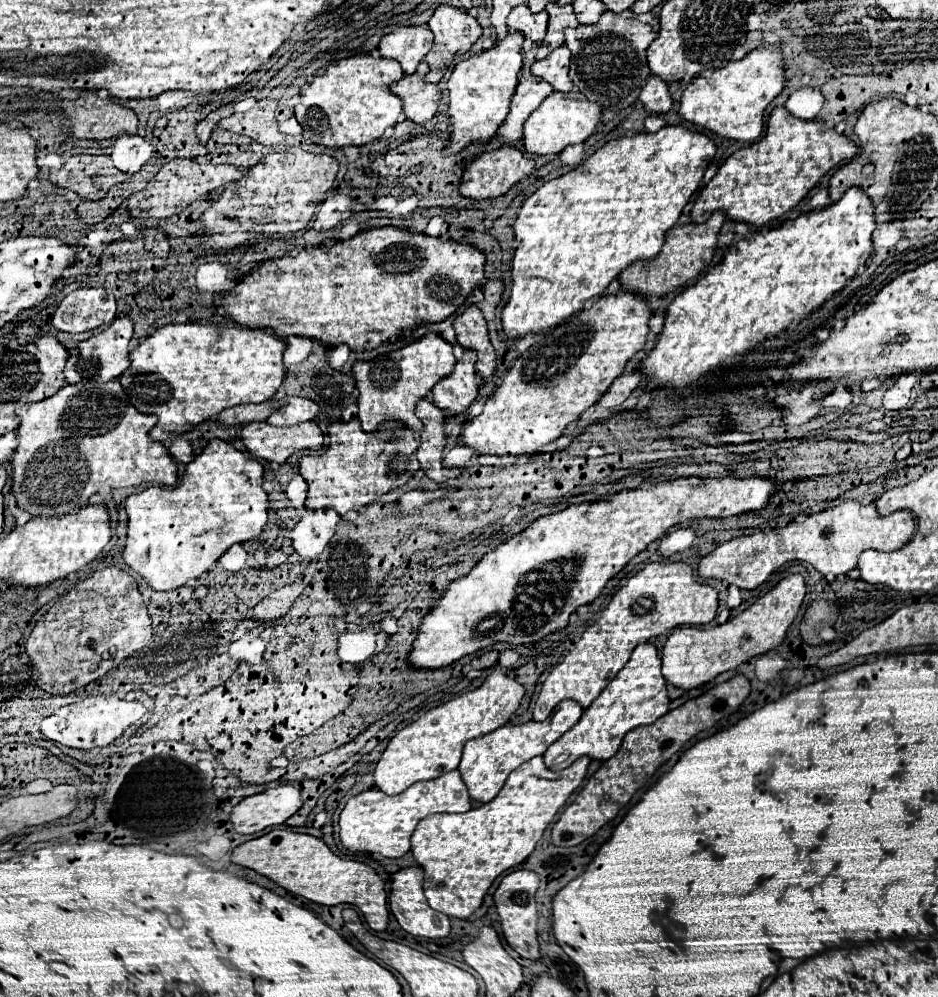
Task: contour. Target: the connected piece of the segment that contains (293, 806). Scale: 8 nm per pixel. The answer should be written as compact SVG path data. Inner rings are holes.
M293 785L269 787L263 793L241 799L241 803L231 811L231 823L237 833L257 833L265 827L285 823L301 805L299 789Z

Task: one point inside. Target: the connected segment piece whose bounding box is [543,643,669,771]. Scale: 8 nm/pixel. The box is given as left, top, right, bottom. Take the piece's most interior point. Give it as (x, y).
(638, 695)

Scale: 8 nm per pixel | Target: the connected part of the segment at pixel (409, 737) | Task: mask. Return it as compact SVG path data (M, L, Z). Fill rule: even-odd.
M497 667L483 681L481 687L427 711L417 721L401 729L389 741L387 749L383 751L375 767L375 785L387 795L397 795L417 781L435 779L447 771L457 769L465 743L469 739L481 737L503 727L509 721L509 717L519 709L523 695L523 685L517 683L513 675Z

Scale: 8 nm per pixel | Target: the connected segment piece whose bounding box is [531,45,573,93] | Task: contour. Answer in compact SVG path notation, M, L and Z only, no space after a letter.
M561 45L553 53L549 53L547 59L535 61L531 65L531 73L541 77L543 81L551 83L555 87L555 91L569 93L573 89L573 83L569 79L569 57L571 57L571 53L569 53L567 45Z

